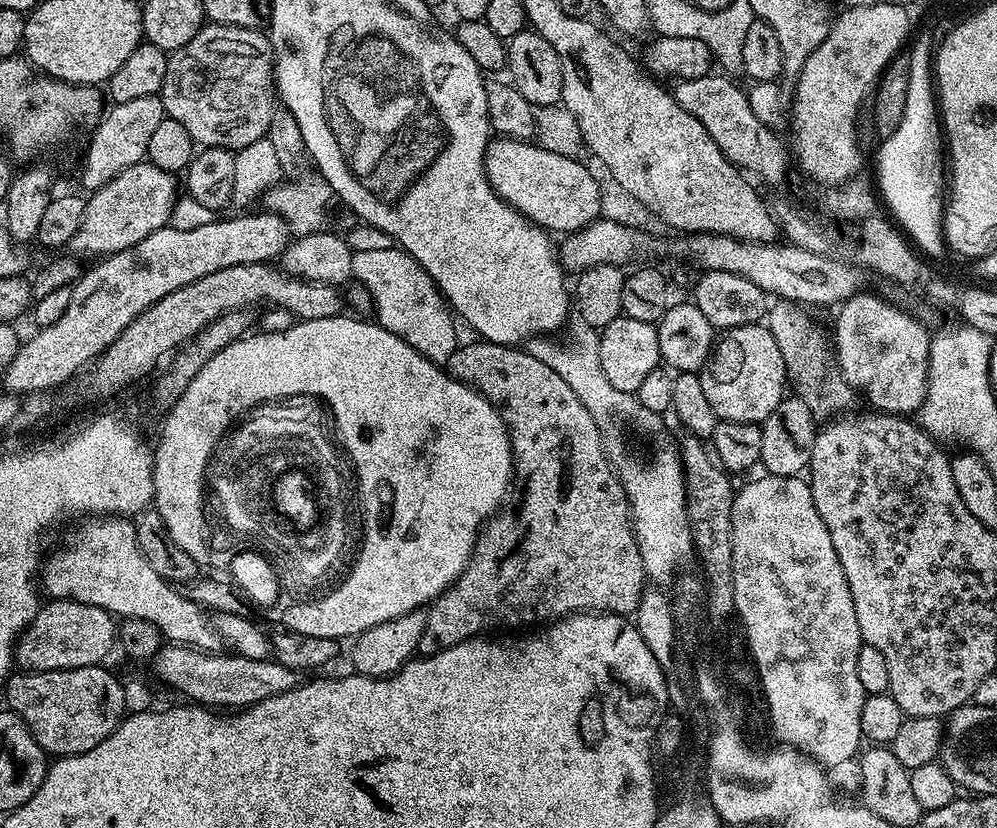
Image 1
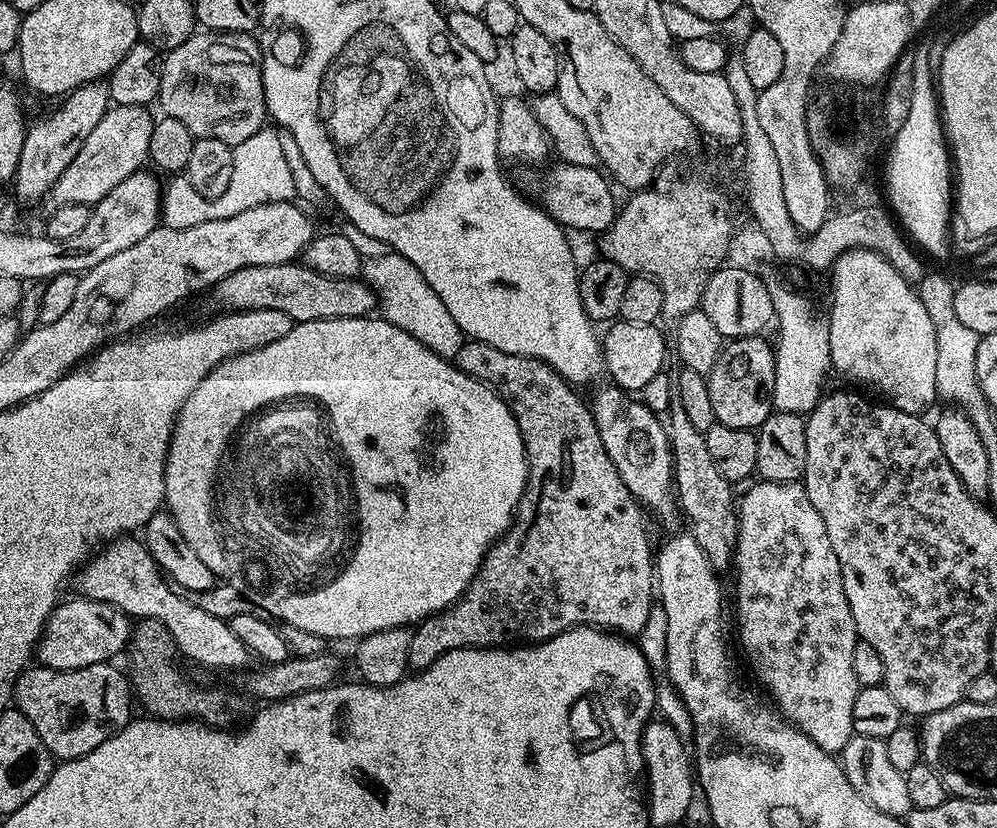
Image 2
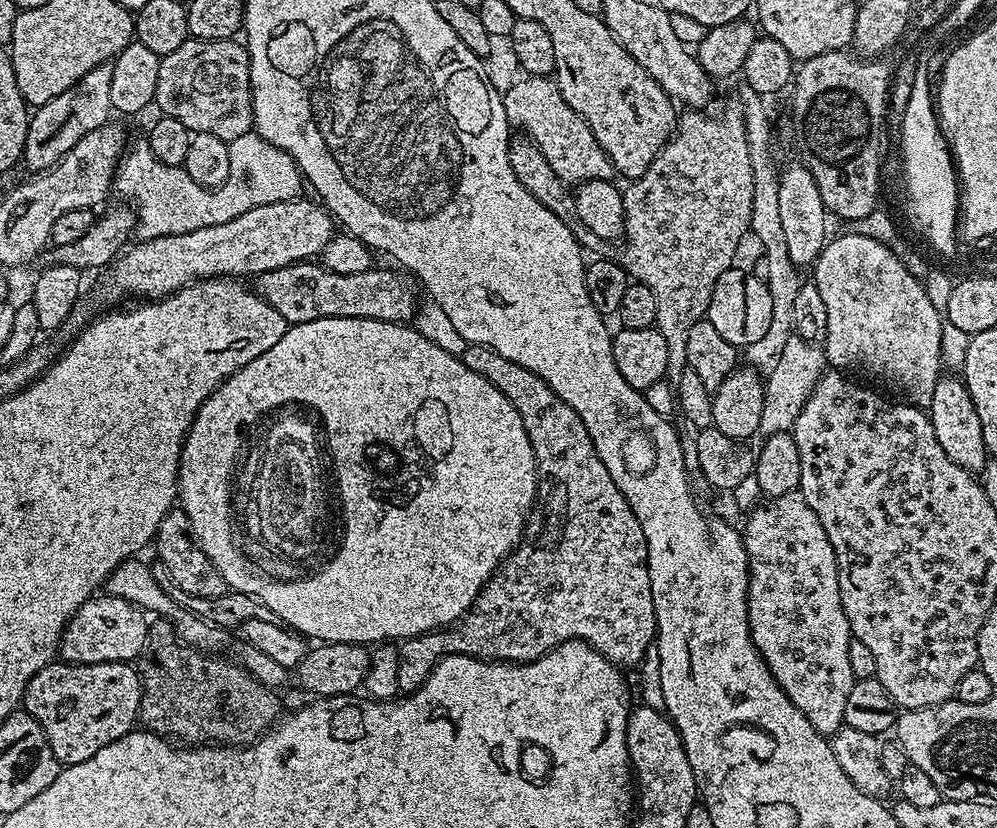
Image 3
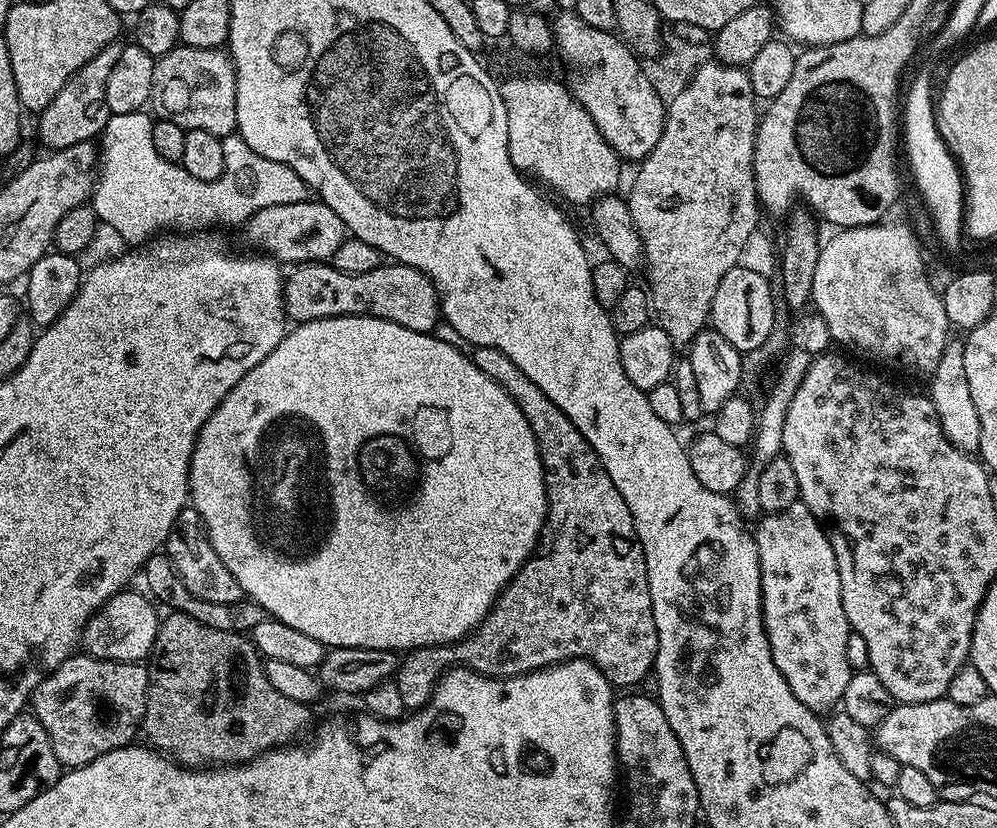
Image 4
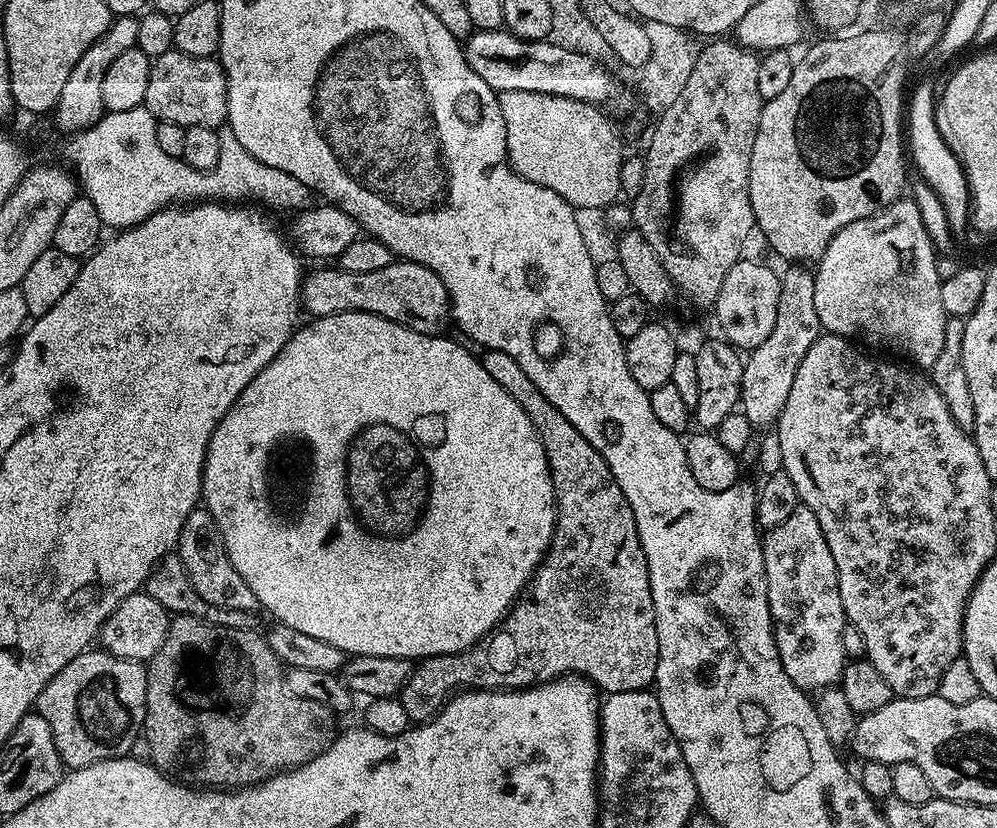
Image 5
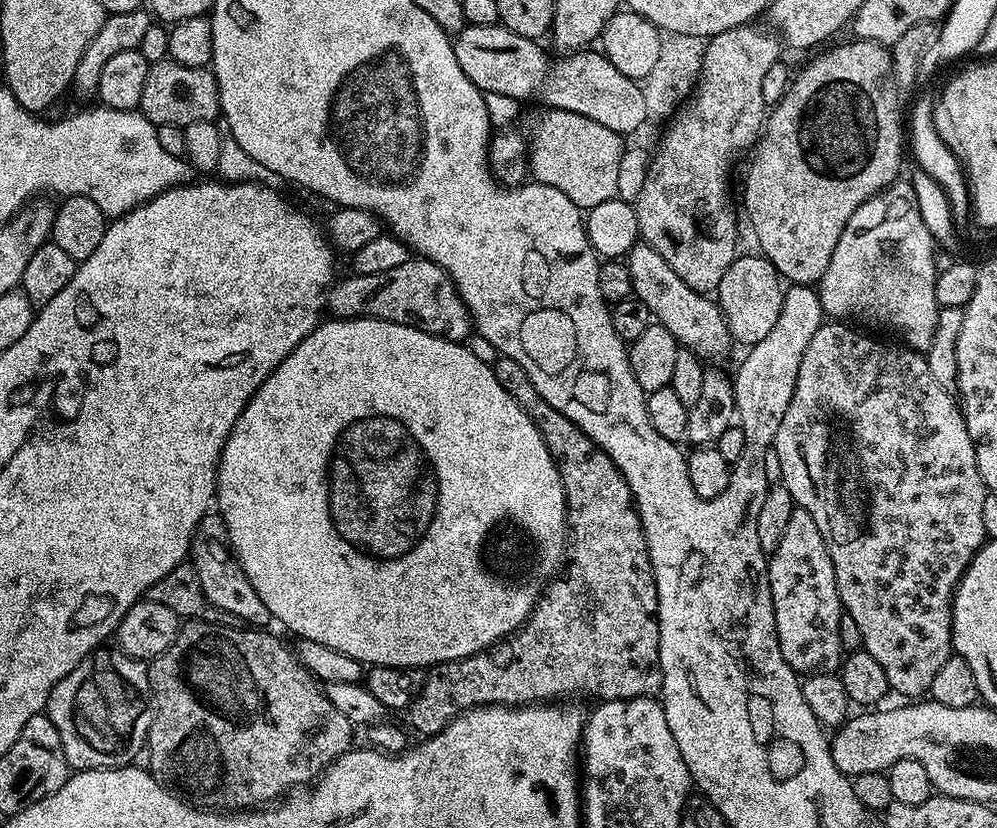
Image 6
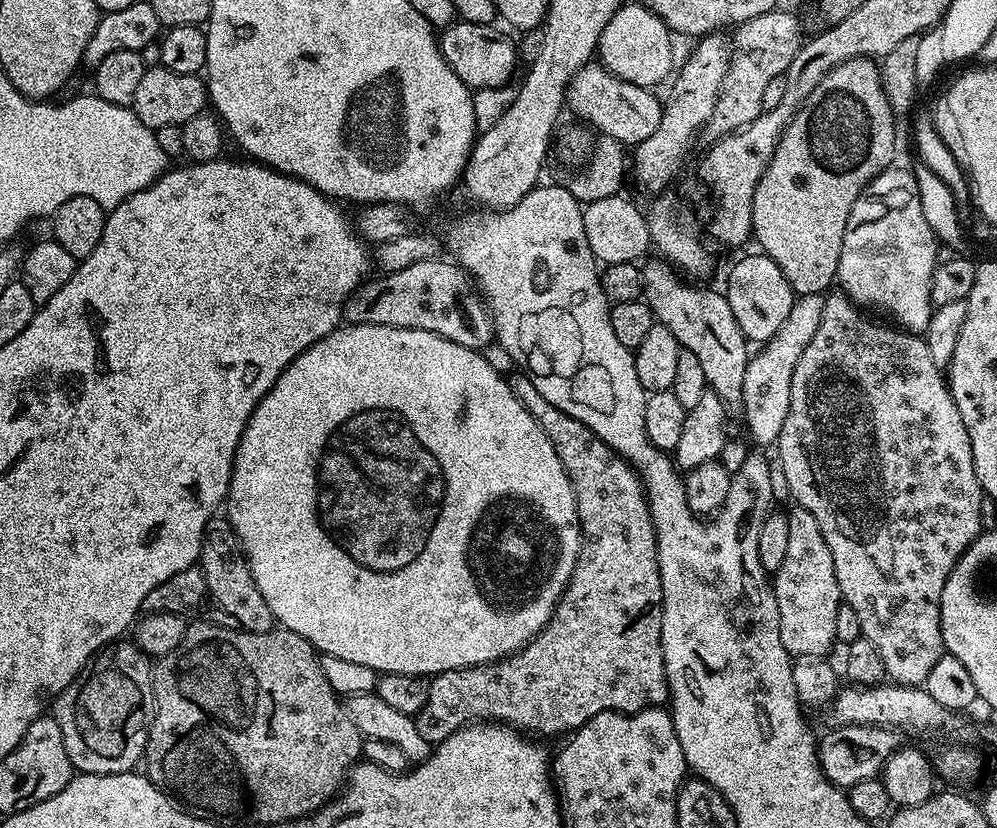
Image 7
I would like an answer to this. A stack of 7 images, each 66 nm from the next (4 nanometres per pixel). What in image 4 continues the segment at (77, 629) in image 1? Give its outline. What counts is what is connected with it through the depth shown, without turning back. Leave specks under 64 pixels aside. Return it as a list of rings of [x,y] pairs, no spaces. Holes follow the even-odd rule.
[[[132,591],[114,594],[97,612],[93,612],[78,643],[87,655],[99,660],[121,660],[123,664],[131,664],[143,661],[152,651],[161,617],[156,616],[157,605],[143,591]]]

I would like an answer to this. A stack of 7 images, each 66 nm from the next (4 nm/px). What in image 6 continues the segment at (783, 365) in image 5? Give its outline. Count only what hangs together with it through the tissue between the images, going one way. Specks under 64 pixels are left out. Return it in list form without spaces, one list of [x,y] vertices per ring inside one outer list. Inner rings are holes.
[[[806,284],[785,287],[782,310],[778,310],[778,318],[770,334],[766,334],[762,342],[751,345],[745,351],[748,353],[737,366],[736,376],[734,372],[734,387],[738,427],[744,431],[744,449],[748,454],[766,454],[768,448],[775,445],[778,426],[782,426],[786,406],[790,406],[794,386],[798,382],[798,366],[802,366],[802,354],[806,354],[810,338],[818,334],[825,320],[826,313],[820,301],[820,293],[815,287]]]

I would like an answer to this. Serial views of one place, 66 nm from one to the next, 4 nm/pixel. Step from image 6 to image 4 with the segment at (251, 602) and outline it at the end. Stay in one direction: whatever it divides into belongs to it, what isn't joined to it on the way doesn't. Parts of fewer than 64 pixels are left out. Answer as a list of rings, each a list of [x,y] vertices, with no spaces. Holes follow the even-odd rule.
[[[185,506],[178,518],[174,518],[174,526],[170,530],[166,545],[166,559],[174,566],[178,578],[182,578],[186,590],[190,590],[190,594],[195,594],[205,602],[218,602],[221,606],[226,606],[245,599],[242,586],[238,586],[234,574],[226,570],[222,558],[218,558],[214,551],[214,546],[210,546],[208,531],[205,530],[196,508]]]

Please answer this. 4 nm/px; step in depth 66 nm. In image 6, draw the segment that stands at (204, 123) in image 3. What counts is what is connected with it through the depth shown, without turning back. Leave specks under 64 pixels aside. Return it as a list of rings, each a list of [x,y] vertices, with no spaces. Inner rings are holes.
[[[170,58],[153,63],[148,69],[139,111],[151,124],[178,124],[216,120],[221,115],[218,82],[211,67],[182,66]]]

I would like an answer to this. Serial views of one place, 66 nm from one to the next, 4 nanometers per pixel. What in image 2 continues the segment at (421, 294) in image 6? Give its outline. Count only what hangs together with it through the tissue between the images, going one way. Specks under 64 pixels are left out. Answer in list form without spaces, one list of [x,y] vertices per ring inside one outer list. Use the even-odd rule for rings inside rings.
[[[303,262],[280,265],[246,266],[222,278],[211,289],[212,300],[217,309],[245,312],[246,310],[278,310],[297,324],[315,320],[358,318],[375,313],[378,299],[371,285],[357,278],[330,278],[318,274]]]

